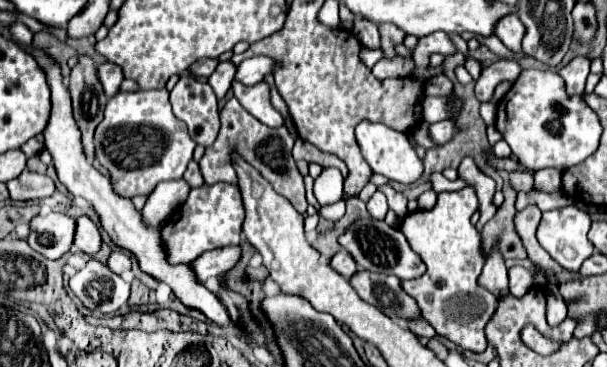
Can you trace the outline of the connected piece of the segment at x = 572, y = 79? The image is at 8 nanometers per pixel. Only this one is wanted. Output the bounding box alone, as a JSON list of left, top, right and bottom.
[560,56,590,94]

